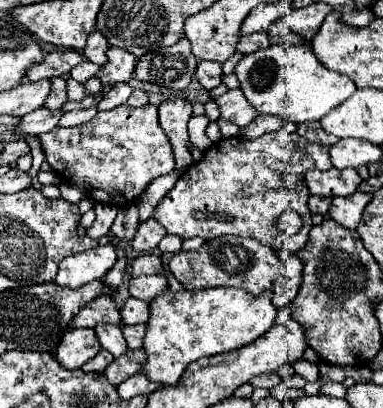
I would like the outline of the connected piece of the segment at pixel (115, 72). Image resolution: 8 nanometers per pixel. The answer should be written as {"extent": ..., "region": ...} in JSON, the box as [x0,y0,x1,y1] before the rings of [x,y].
{"extent":[96,47,138,85],"region":[[[110,47],[106,55],[108,55],[108,63],[96,73],[102,85],[114,85],[118,81],[128,81],[134,73],[134,65],[138,59],[118,47]]]}

